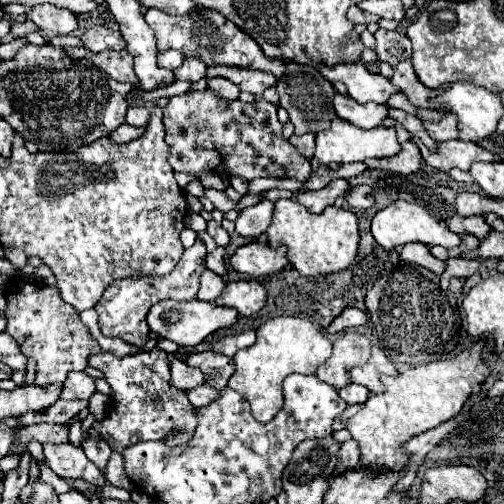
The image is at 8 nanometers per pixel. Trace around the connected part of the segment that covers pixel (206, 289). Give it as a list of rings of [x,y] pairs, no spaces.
[[[204,269],[202,277],[200,277],[200,289],[198,289],[198,299],[200,301],[214,301],[222,289],[224,289],[224,279],[220,275],[216,275],[210,269]]]

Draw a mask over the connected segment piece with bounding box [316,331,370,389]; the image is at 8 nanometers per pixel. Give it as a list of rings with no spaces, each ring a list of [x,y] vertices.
[[[346,331],[340,333],[334,341],[334,351],[330,359],[326,359],[318,371],[316,377],[336,389],[342,389],[344,385],[350,383],[348,369],[356,365],[364,365],[370,357],[370,339],[356,333],[356,331]]]

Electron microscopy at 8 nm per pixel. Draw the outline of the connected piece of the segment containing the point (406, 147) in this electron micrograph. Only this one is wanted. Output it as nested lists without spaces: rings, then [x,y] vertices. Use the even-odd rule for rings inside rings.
[[[412,141],[402,143],[402,149],[398,155],[388,157],[388,159],[370,159],[366,161],[368,167],[372,169],[384,169],[384,171],[392,171],[392,173],[400,173],[400,175],[410,175],[416,173],[420,169],[422,157],[418,147]]]

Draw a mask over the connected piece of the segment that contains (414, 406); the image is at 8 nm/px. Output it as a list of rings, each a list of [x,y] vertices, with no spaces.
[[[478,341],[452,358],[416,365],[396,377],[382,375],[386,391],[370,395],[362,409],[346,421],[346,429],[360,447],[360,467],[400,471],[408,459],[400,453],[400,445],[404,441],[456,417],[470,397],[472,387],[480,385],[490,373],[482,363],[482,349],[484,341]]]

